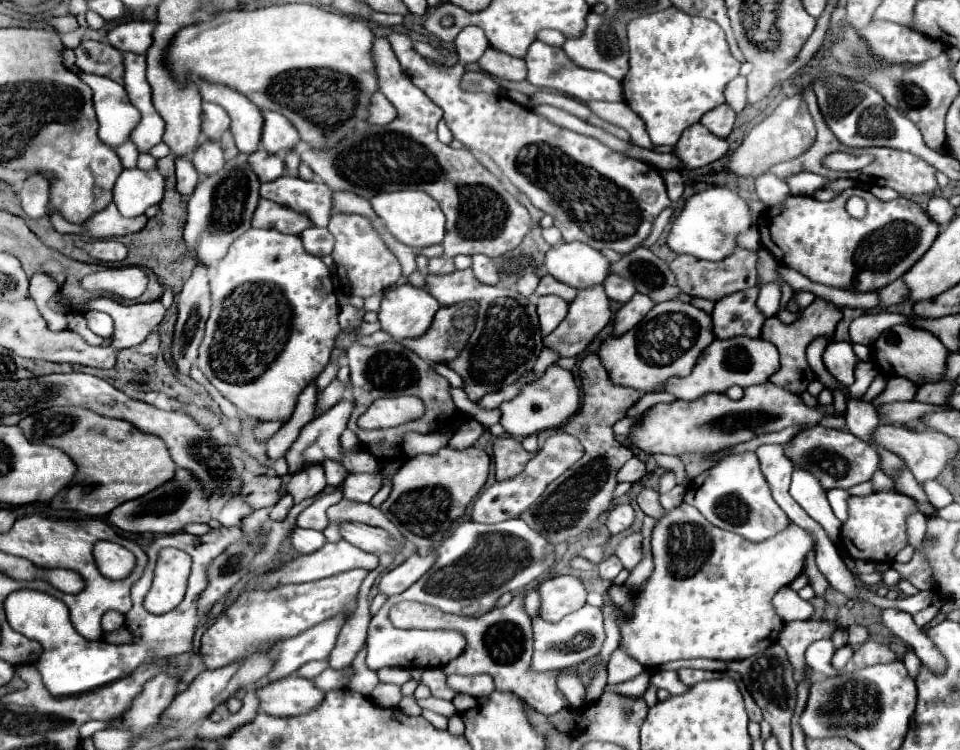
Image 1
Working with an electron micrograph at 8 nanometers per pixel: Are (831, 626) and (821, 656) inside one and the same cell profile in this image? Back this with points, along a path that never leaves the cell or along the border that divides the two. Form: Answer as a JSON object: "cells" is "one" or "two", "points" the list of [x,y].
{"cells":"two","points":[[810,670],[805,657],[808,646],[821,639],[833,640]]}

